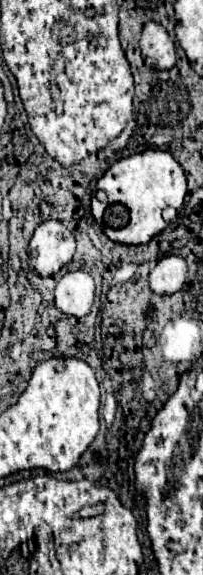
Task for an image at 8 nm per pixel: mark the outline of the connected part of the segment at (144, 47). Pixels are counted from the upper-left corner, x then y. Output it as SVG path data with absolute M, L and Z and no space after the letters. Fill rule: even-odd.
M149 21L141 33L141 51L147 67L153 69L171 69L175 65L175 43L161 23Z

